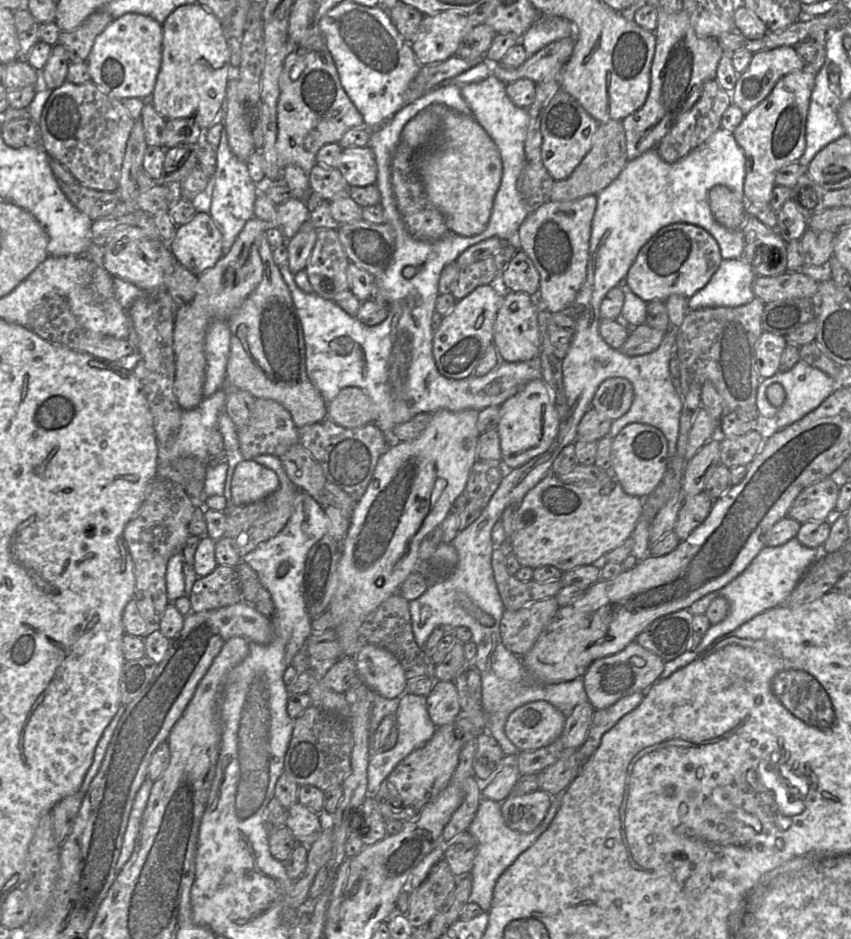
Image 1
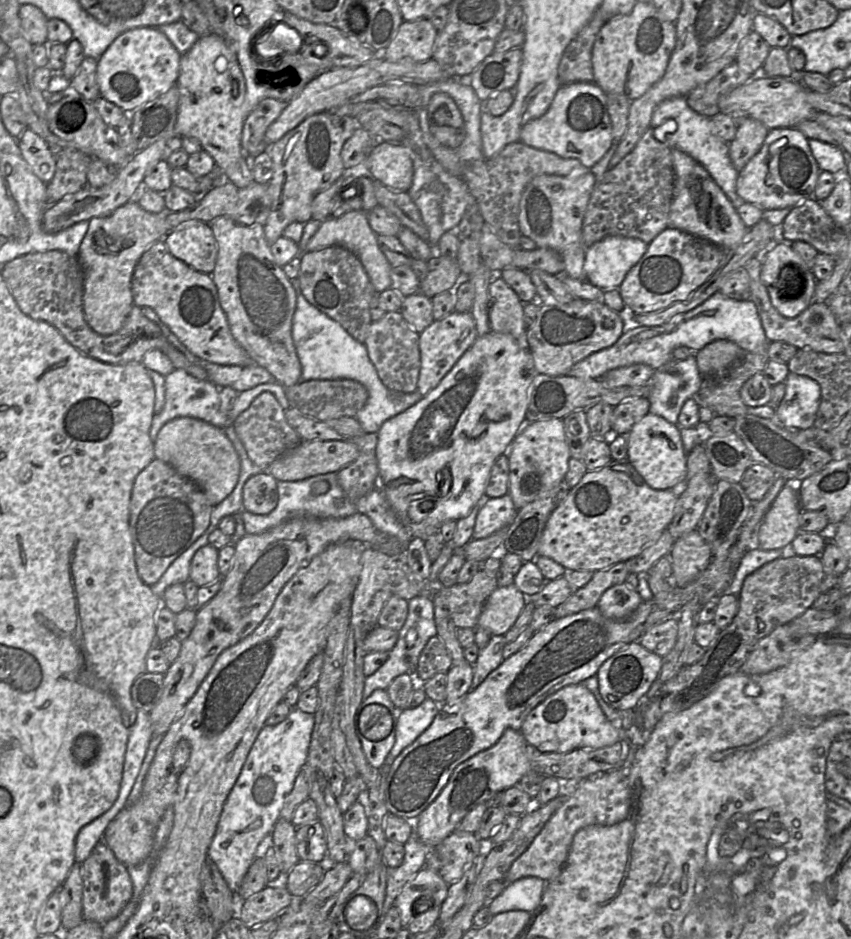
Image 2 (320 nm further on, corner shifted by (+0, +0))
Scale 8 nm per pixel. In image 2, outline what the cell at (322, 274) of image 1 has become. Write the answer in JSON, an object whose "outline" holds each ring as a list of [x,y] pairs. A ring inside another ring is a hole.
{"outline":[[[339,245],[329,246],[311,252],[303,252],[298,280],[303,295],[309,303],[337,321],[354,339],[365,343],[369,327],[373,322],[370,314],[370,303],[375,294],[379,293],[375,291],[364,266],[353,252]]]}

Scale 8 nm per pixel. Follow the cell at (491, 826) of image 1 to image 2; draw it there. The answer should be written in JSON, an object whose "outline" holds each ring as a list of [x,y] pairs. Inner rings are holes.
{"outline":[[[523,877],[507,884],[502,893],[486,906],[492,915],[512,910],[531,913],[539,906],[546,886],[547,881],[539,877]]]}

